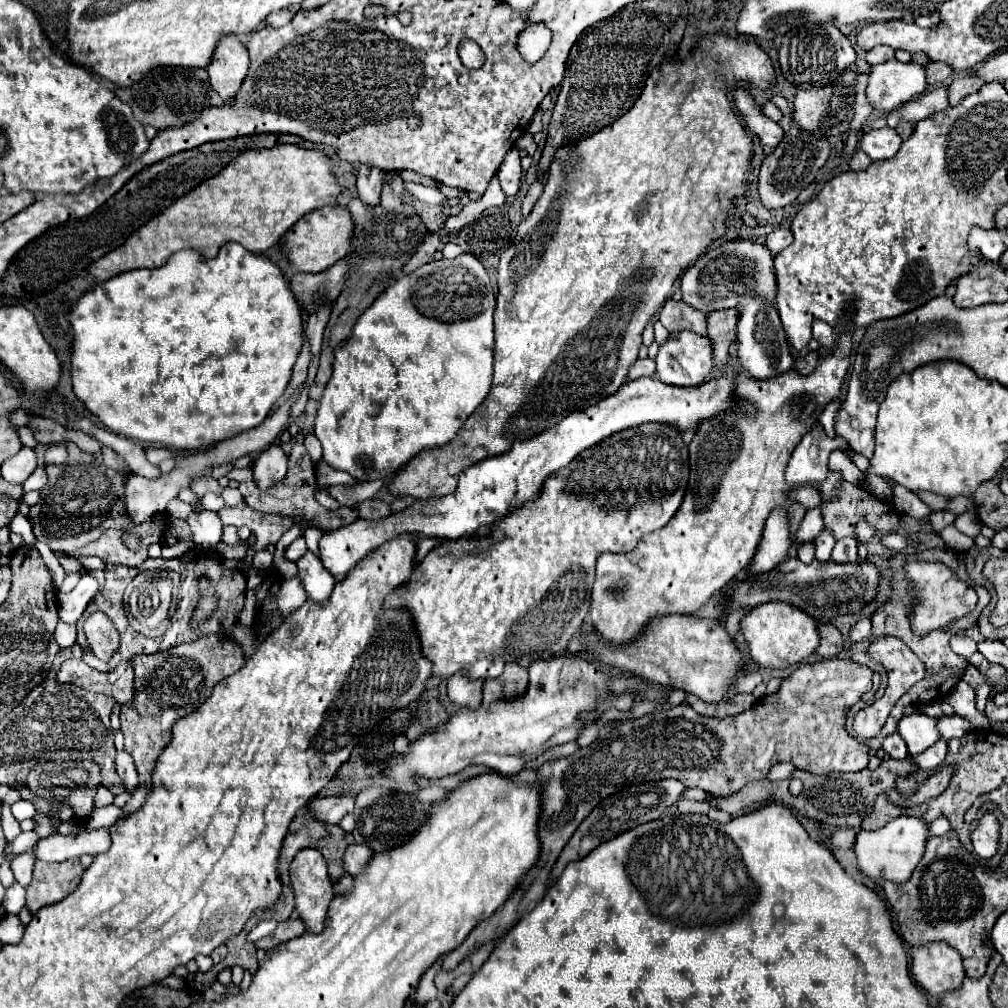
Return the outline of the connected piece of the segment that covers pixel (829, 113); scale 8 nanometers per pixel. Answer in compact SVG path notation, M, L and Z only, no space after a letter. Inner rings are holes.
M851 68L847 72L841 74L841 82L833 84L833 86L825 86L819 90L805 90L799 92L793 100L793 120L795 124L815 136L815 138L831 138L831 136L839 136L843 132L849 130L849 124L853 120L853 104L855 104L855 78L857 72Z

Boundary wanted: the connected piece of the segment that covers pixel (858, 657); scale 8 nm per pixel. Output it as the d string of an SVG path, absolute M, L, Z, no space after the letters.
M852 643L849 650L851 650L851 660L860 666L868 666L872 670L882 670L883 667L877 664L869 656L865 656L865 651L868 645L864 643Z

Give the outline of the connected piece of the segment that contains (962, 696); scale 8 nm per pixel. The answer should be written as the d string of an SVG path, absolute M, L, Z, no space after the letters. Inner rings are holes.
M959 680L959 684L945 696L945 702L953 706L957 716L969 720L973 728L987 730L991 726L991 720L987 718L987 714L977 710L977 706L975 706L975 690L965 680Z

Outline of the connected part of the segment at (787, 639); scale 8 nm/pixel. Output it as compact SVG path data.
M767 602L751 608L751 612L741 620L741 634L749 646L753 662L761 668L787 668L797 662L805 662L819 644L815 620L803 610L783 602Z

